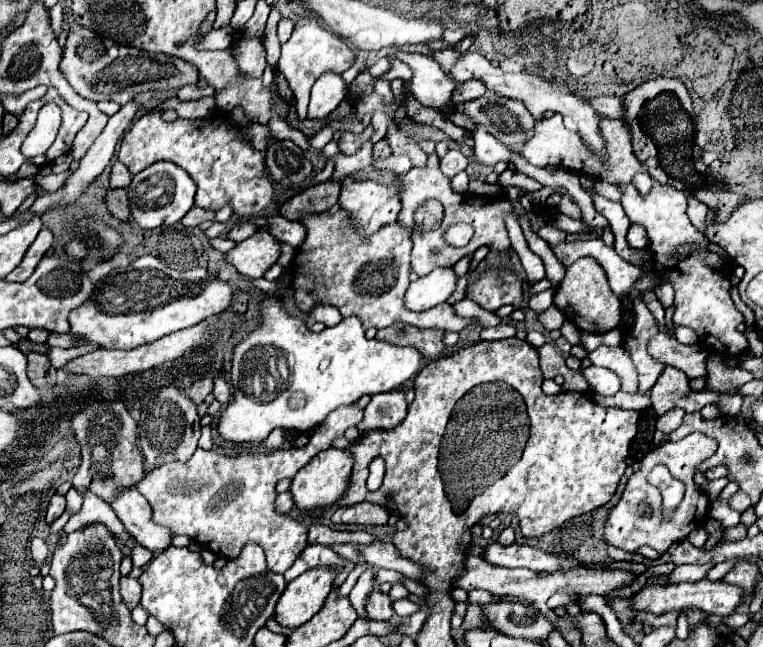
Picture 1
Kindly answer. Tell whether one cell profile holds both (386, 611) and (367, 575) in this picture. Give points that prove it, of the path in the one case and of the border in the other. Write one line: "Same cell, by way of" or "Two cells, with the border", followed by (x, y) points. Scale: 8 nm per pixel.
Two cells, with the border (367, 618), (365, 609), (366, 600), (369, 600), (370, 592), (373, 591), (373, 587), (375, 587), (375, 585)

